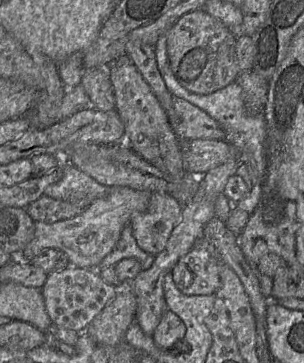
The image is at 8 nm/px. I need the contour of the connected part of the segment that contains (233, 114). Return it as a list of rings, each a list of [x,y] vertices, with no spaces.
[[[166,33],[161,35],[158,39],[155,50],[159,71],[169,91],[172,93],[172,96],[174,95],[187,100],[190,104],[204,111],[216,120],[225,132],[224,140],[237,149],[240,163],[245,163],[247,165],[253,182],[253,189],[251,189],[252,191],[249,192],[244,199],[233,202],[233,207],[240,208],[251,215],[258,204],[263,181],[267,173],[264,148],[266,138],[266,120],[264,113],[251,115],[247,112],[242,88],[236,82],[232,82],[224,88],[207,95],[191,93],[181,86],[170,68],[166,48]]]

